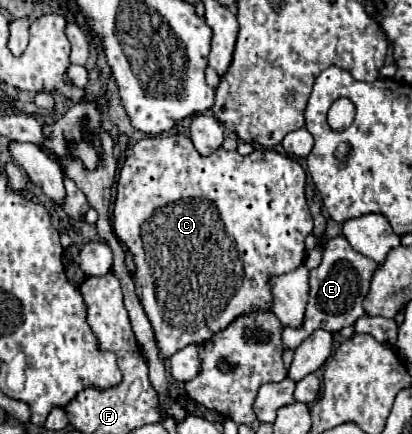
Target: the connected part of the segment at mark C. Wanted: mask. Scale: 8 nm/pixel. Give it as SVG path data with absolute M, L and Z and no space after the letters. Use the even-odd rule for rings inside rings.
M152 135L152 137L140 139L128 151L116 185L118 185L118 195L116 195L116 203L114 203L112 227L114 227L114 233L118 235L118 239L124 241L124 245L134 255L136 291L138 291L140 303L142 303L142 307L144 307L144 311L146 311L146 315L148 315L148 319L150 319L150 323L154 327L156 343L158 343L160 355L164 359L168 359L170 355L174 355L178 349L182 349L186 345L204 343L214 333L222 331L228 323L232 323L236 317L240 317L240 315L244 315L248 311L270 309L272 297L270 297L270 289L268 289L268 279L272 275L288 273L288 271L296 269L304 261L304 255L306 255L304 239L312 233L312 215L308 211L306 197L304 197L306 173L300 167L300 163L296 163L294 159L290 159L286 155L280 155L276 151L256 149L248 157L242 157L238 151L226 151L226 149L220 147L212 155L202 157L194 149L190 137L186 137L186 135Z

